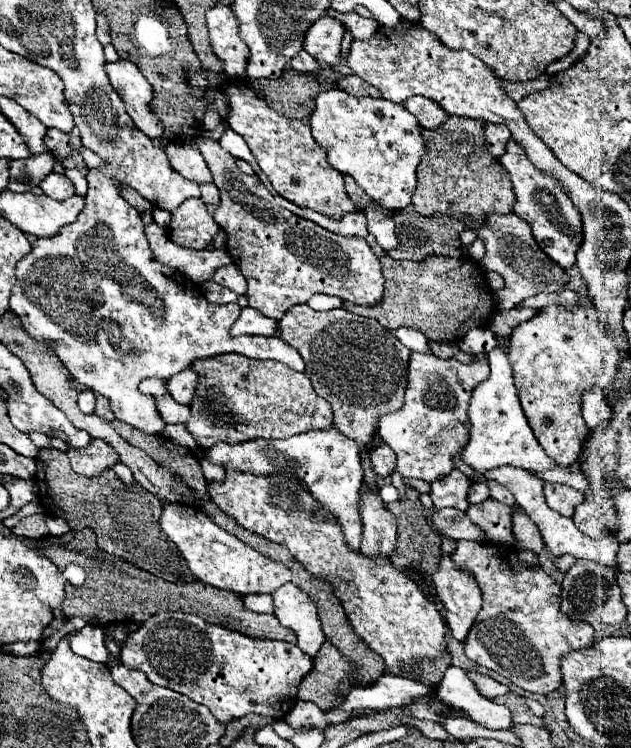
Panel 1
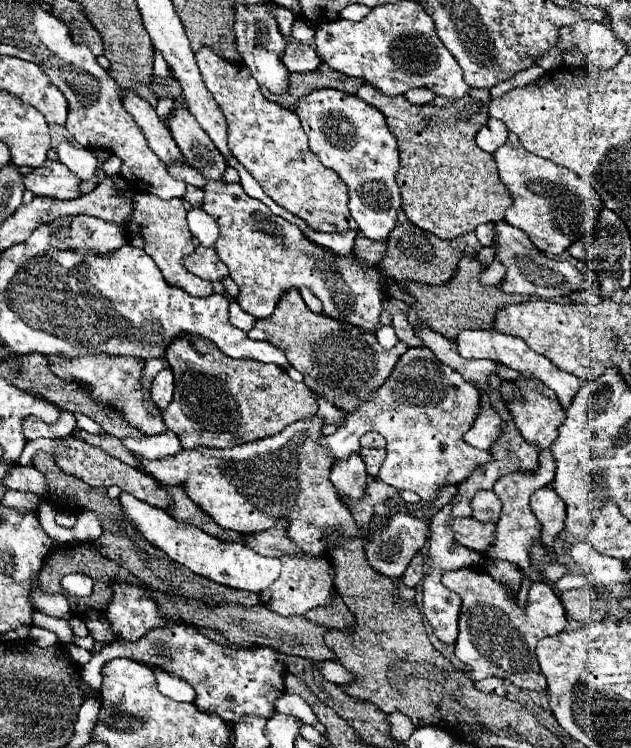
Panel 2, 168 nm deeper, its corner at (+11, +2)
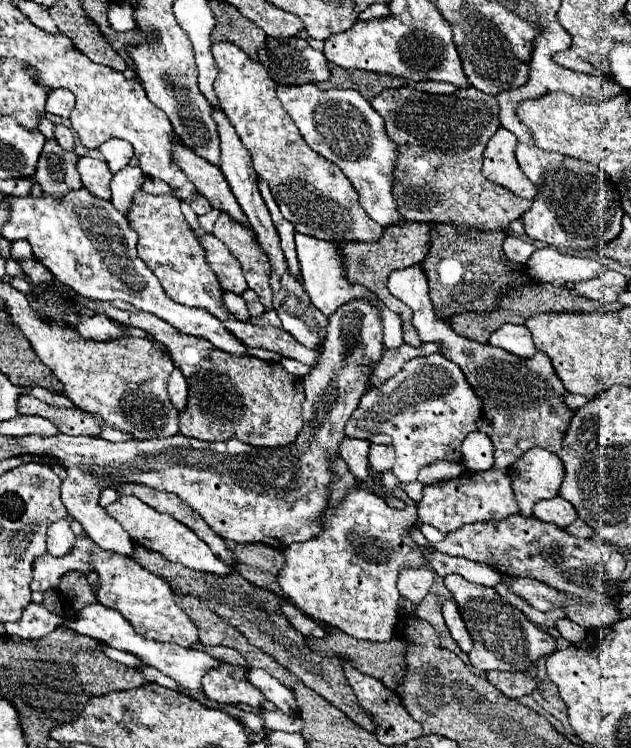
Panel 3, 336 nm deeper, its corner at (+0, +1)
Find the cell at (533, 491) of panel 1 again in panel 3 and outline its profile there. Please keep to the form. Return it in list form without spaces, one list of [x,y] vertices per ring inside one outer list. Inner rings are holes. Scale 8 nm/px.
[[[433,353],[427,357],[415,357],[403,365],[403,369],[387,379],[379,389],[369,389],[363,397],[359,407],[353,411],[351,419],[347,421],[345,435],[351,439],[367,439],[375,433],[387,433],[393,437],[395,446],[395,463],[392,471],[399,483],[407,485],[417,481],[417,475],[423,467],[435,461],[451,461],[461,463],[461,443],[467,433],[477,431],[477,419],[483,417],[483,403],[481,397],[471,389],[463,371],[441,353]]]

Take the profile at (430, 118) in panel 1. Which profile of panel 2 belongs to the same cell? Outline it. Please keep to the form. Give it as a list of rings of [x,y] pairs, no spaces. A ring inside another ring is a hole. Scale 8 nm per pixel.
[[[410,88],[404,96],[408,98],[410,104],[428,104],[436,94],[428,88]]]

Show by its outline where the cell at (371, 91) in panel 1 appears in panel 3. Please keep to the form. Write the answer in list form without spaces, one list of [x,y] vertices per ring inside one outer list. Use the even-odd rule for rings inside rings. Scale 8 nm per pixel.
[[[413,87],[385,89],[371,99],[371,107],[385,119],[387,135],[401,145],[401,153],[395,167],[395,199],[399,203],[399,213],[405,221],[417,223],[447,223],[469,237],[471,231],[495,231],[507,229],[511,221],[519,219],[529,207],[531,201],[517,197],[509,189],[495,185],[483,177],[483,151],[489,137],[501,127],[499,121],[499,103],[495,95],[487,95],[473,87],[457,89],[451,95],[429,95]]]

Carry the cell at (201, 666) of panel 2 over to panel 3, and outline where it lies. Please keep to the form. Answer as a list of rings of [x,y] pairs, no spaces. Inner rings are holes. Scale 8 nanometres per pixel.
[[[219,661],[219,665],[211,669],[211,673],[205,673],[201,681],[205,695],[217,703],[243,703],[255,709],[263,707],[265,697],[247,681],[247,667]]]

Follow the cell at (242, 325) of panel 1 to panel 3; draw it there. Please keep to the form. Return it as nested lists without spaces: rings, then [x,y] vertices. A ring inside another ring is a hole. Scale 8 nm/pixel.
[[[223,293],[223,301],[225,301],[225,305],[227,305],[227,309],[239,319],[239,321],[249,321],[249,311],[247,311],[247,305],[245,305],[245,301],[243,301],[243,297],[241,295],[237,295],[237,293]]]

